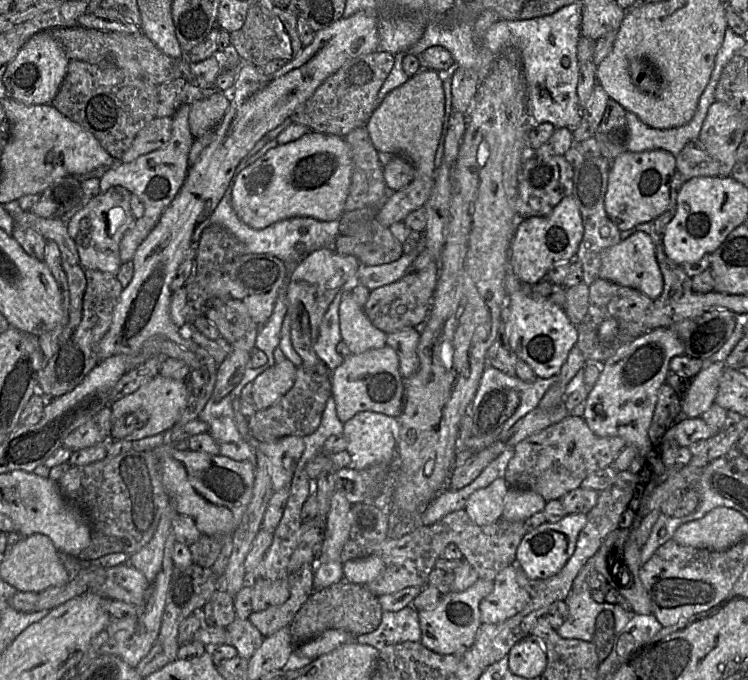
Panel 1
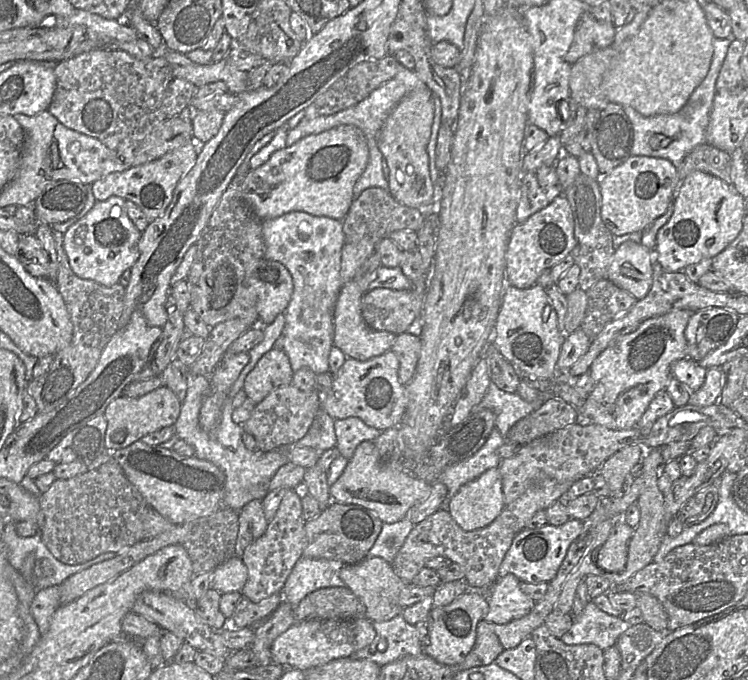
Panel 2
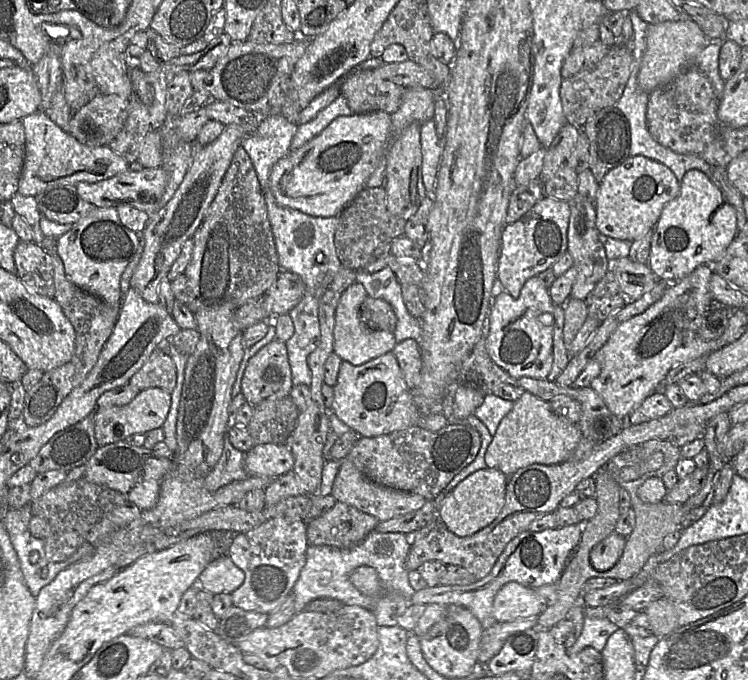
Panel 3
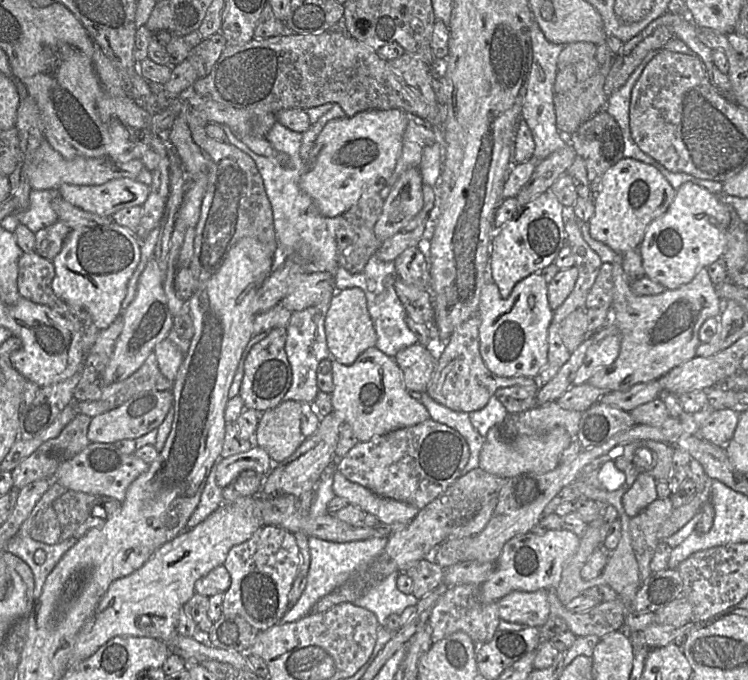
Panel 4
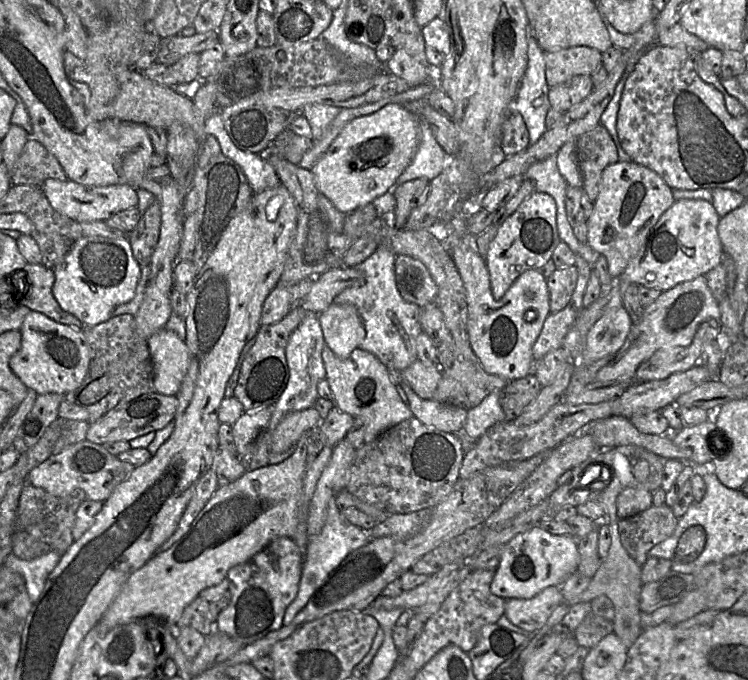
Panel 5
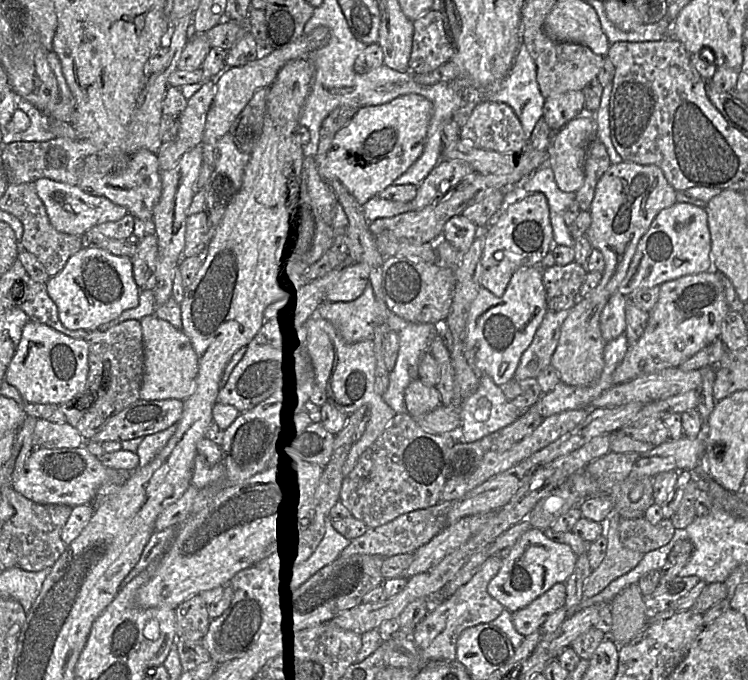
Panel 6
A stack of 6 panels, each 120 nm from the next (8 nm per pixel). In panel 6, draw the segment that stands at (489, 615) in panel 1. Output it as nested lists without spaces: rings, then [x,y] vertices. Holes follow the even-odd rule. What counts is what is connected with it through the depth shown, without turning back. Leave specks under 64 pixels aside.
[[[556,583],[526,607],[512,613],[515,629],[523,636],[540,630],[544,622],[566,602],[566,584]]]

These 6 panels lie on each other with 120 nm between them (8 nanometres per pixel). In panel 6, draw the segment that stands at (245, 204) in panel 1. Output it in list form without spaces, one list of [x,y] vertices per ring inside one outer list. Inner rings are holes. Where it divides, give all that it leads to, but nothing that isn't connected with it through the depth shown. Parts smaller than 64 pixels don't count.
[[[413,93],[398,96],[385,104],[361,107],[335,135],[327,155],[329,171],[364,206],[368,200],[392,185],[423,153],[432,112],[432,103],[425,97]]]

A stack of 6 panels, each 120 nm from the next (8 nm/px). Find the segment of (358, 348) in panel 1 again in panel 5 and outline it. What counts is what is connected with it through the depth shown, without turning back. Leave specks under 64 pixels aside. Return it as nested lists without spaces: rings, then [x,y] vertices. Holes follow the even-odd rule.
[[[333,303],[318,314],[318,319],[325,343],[342,359],[348,358],[365,339],[365,326],[354,305]]]

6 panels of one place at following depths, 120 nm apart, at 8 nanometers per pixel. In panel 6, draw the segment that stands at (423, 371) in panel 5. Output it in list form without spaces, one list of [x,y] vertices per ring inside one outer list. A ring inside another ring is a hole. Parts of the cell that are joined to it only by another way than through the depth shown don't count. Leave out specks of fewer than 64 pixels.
[[[419,378],[413,380],[404,392],[407,413],[413,418],[424,415],[442,405],[436,386],[427,386]]]

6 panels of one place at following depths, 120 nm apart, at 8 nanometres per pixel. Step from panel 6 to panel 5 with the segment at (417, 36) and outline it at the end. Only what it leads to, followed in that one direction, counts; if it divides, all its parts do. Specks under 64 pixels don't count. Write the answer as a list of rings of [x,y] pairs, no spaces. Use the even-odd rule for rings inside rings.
[[[436,17],[427,25],[421,27],[425,42],[427,61],[431,66],[440,67],[450,52],[450,35],[448,25]]]

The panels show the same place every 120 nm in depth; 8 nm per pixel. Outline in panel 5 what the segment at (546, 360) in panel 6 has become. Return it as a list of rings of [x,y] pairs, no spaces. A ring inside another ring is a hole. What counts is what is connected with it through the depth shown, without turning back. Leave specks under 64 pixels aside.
[[[576,255],[575,258],[578,279],[571,300],[564,309],[551,313],[546,318],[542,331],[532,349],[534,362],[540,360],[548,352],[563,345],[564,337],[584,308],[583,296],[593,271],[593,264],[587,262],[580,255]]]

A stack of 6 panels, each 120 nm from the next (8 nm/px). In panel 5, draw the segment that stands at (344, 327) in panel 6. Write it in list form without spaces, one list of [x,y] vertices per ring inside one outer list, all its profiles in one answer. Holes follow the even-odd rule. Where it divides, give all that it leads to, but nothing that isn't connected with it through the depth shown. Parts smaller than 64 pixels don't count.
[[[387,246],[378,249],[356,266],[365,276],[365,284],[343,290],[334,299],[336,304],[354,305],[365,326],[366,336],[360,348],[375,355],[388,369],[402,371],[418,359],[416,335],[420,307],[405,301],[399,293],[395,278],[396,254]]]

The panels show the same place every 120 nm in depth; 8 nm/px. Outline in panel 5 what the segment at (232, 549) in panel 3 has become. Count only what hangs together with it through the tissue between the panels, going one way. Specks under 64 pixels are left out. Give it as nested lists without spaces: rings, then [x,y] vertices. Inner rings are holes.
[[[278,537],[247,561],[233,566],[225,578],[230,582],[229,604],[219,613],[214,629],[248,645],[280,629],[284,612],[298,590],[303,555],[292,538]]]

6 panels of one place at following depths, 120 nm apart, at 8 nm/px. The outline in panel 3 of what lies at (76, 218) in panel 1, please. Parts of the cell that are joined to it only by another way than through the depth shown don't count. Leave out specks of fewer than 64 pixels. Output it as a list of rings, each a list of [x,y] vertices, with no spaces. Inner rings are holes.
[[[96,207],[59,237],[58,254],[69,280],[111,306],[122,306],[121,277],[138,253],[141,237],[120,220],[117,208]]]

